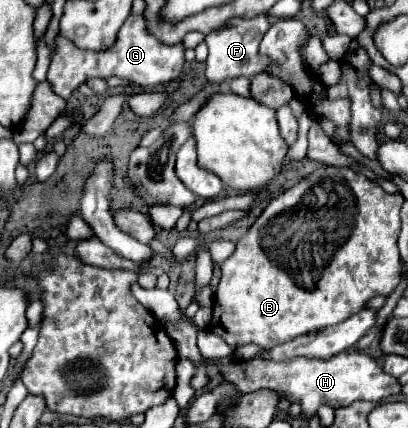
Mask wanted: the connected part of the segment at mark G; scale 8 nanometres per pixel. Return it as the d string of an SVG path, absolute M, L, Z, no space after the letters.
M130 16L120 28L114 48L104 50L104 52L80 50L74 44L70 44L66 38L58 36L56 54L50 62L46 80L52 88L52 92L66 100L66 98L70 98L70 94L76 90L78 84L86 82L86 78L118 76L118 78L130 80L138 86L152 88L152 86L162 86L162 84L176 80L182 72L182 66L184 66L184 46L182 44L176 44L176 46L162 44L158 38L154 38L146 32L142 16Z

